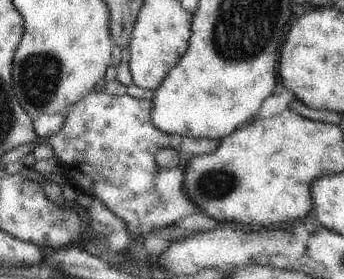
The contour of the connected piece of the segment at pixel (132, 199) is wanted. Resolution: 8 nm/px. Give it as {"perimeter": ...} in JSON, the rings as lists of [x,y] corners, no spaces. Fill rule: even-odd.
{"perimeter":[[[104,89],[94,90],[67,109],[67,120],[55,135],[44,139],[39,138],[40,142],[52,145],[53,153],[59,158],[63,167],[64,176],[70,180],[77,192],[88,193],[100,199],[114,215],[126,221],[130,234],[136,238],[148,236],[152,231],[178,223],[188,215],[203,212],[203,209],[193,202],[185,190],[186,165],[193,157],[214,153],[221,142],[206,138],[183,138],[156,129],[151,120],[152,106],[153,103],[150,100],[135,99],[126,93],[123,96],[114,97],[106,93]],[[164,147],[178,151],[181,163],[179,166],[173,169],[158,169],[154,157]]]}

